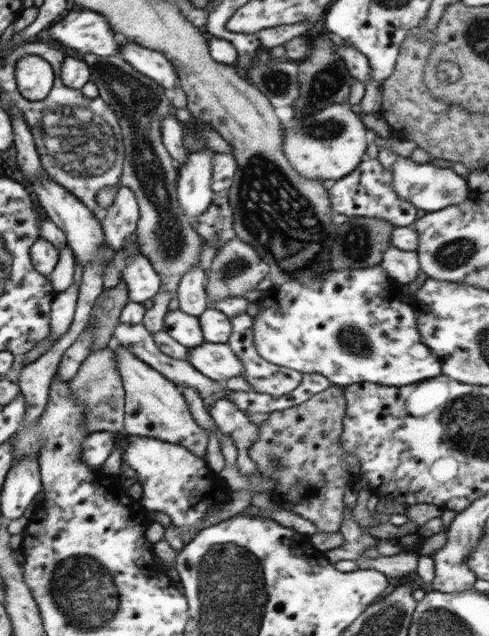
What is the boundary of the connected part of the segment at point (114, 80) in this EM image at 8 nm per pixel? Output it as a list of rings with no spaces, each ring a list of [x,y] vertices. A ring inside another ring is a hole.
[[[83,54],[84,62],[90,68],[90,82],[96,84],[99,97],[106,102],[117,117],[123,137],[123,170],[114,187],[102,187],[96,193],[96,202],[109,207],[119,187],[129,187],[139,205],[137,234],[141,253],[148,258],[154,271],[161,277],[161,286],[153,298],[154,305],[146,309],[142,325],[150,334],[163,329],[163,321],[169,312],[168,306],[177,297],[177,287],[185,273],[192,266],[200,266],[202,237],[193,228],[193,223],[182,211],[177,198],[178,167],[172,162],[162,139],[162,120],[173,113],[170,92],[161,87],[132,65],[118,56]]]

